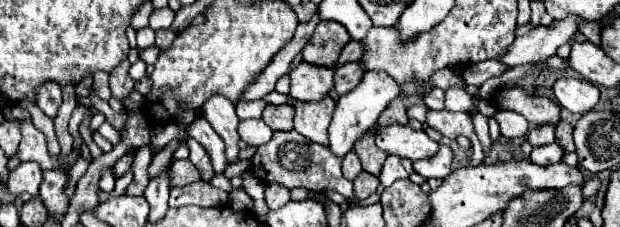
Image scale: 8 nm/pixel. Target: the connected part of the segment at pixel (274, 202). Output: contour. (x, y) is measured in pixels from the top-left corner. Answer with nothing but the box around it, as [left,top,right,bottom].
[265,184,291,210]

